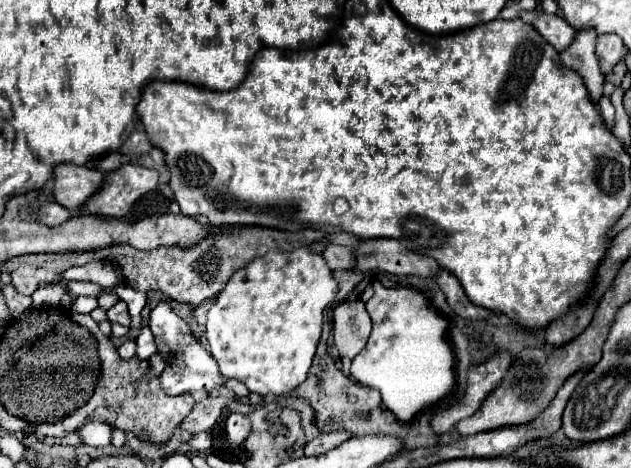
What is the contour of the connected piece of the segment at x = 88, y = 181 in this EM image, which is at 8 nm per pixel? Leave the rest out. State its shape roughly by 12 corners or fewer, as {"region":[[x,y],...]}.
{"region":[[57,164],[53,198],[75,212],[103,182],[87,166]]}

